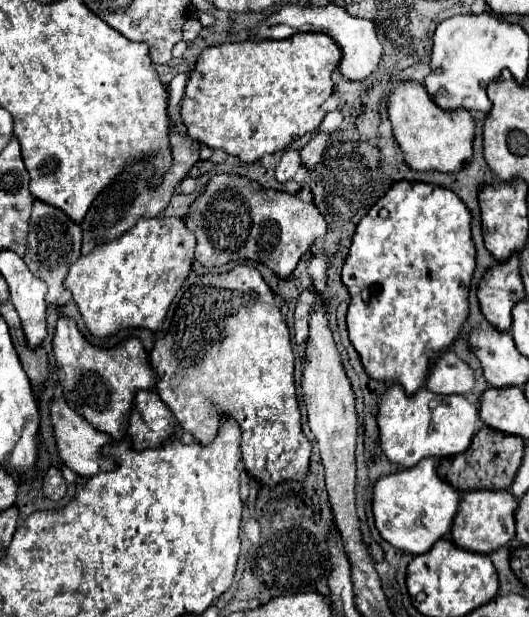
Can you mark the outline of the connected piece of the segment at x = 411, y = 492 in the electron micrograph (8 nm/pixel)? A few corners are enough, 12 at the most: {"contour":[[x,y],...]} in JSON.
{"contour":[[424,458],[380,478],[380,536],[414,556],[450,534],[460,492]]}

